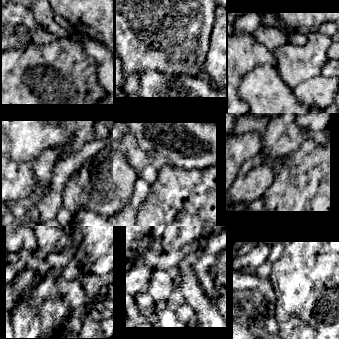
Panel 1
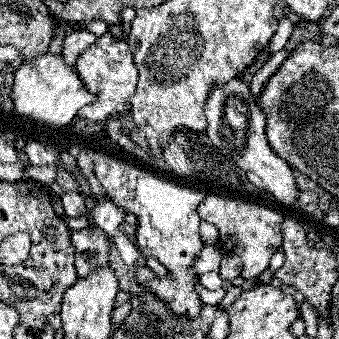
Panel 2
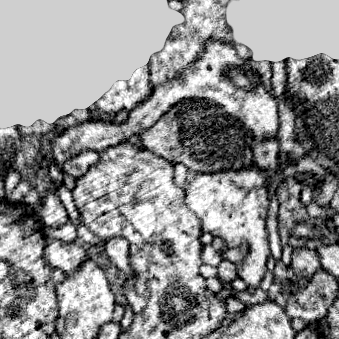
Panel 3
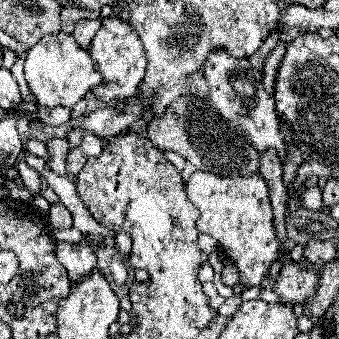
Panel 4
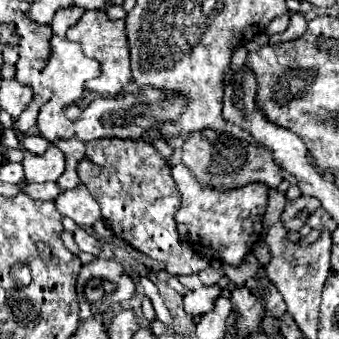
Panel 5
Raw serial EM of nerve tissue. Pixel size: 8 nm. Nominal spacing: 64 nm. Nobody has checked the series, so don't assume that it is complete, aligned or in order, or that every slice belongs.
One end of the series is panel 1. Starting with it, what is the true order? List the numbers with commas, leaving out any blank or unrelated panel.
1, 5, 2, 4, 3

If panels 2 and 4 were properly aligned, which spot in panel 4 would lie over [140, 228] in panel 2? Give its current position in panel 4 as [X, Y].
[132, 245]

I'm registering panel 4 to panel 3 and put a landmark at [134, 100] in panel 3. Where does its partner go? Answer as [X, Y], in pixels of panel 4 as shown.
[134, 85]

